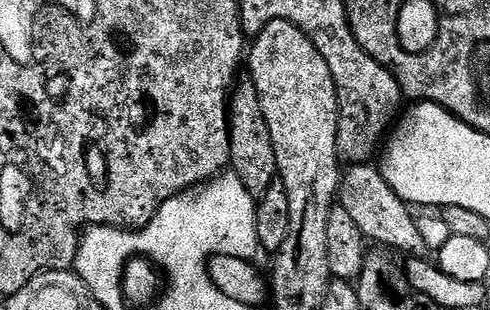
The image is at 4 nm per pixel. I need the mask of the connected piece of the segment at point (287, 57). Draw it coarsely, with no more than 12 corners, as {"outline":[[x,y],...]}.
{"outline":[[270,20],[251,80],[291,188],[336,207],[341,179],[333,74],[300,28]]}

